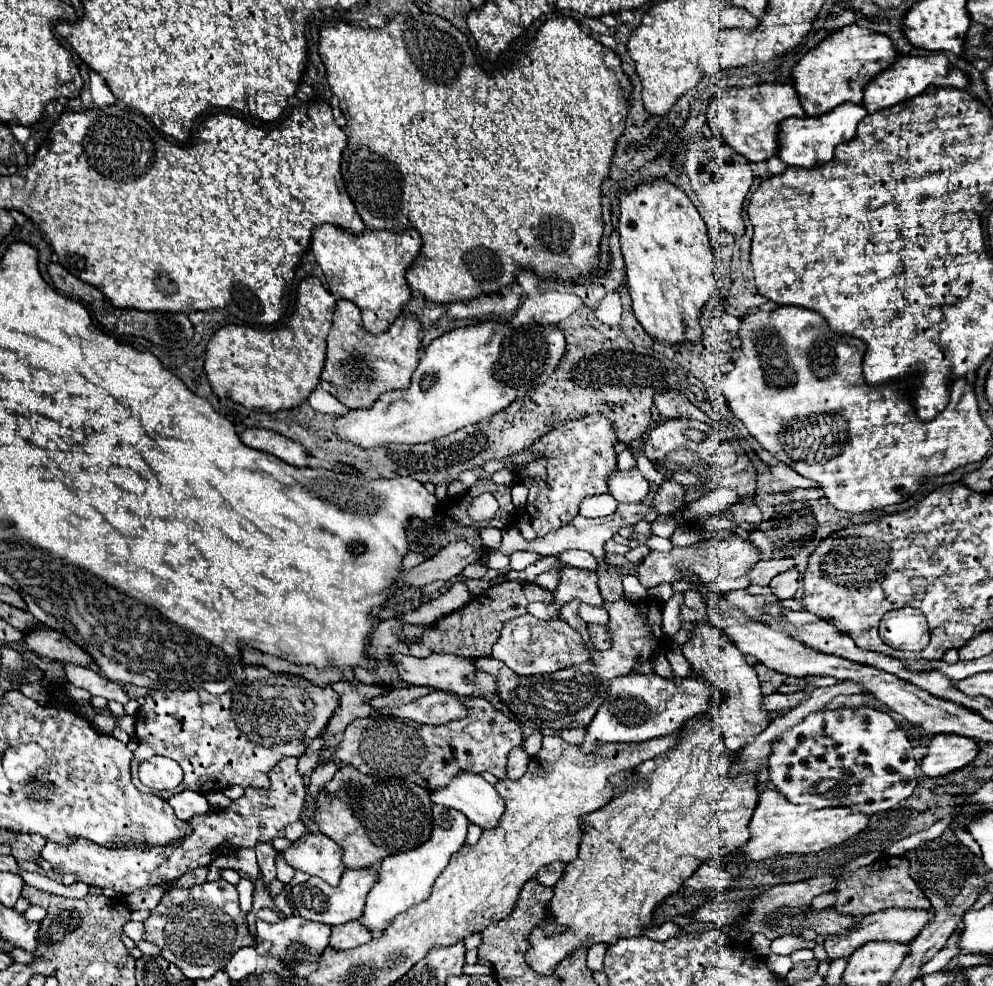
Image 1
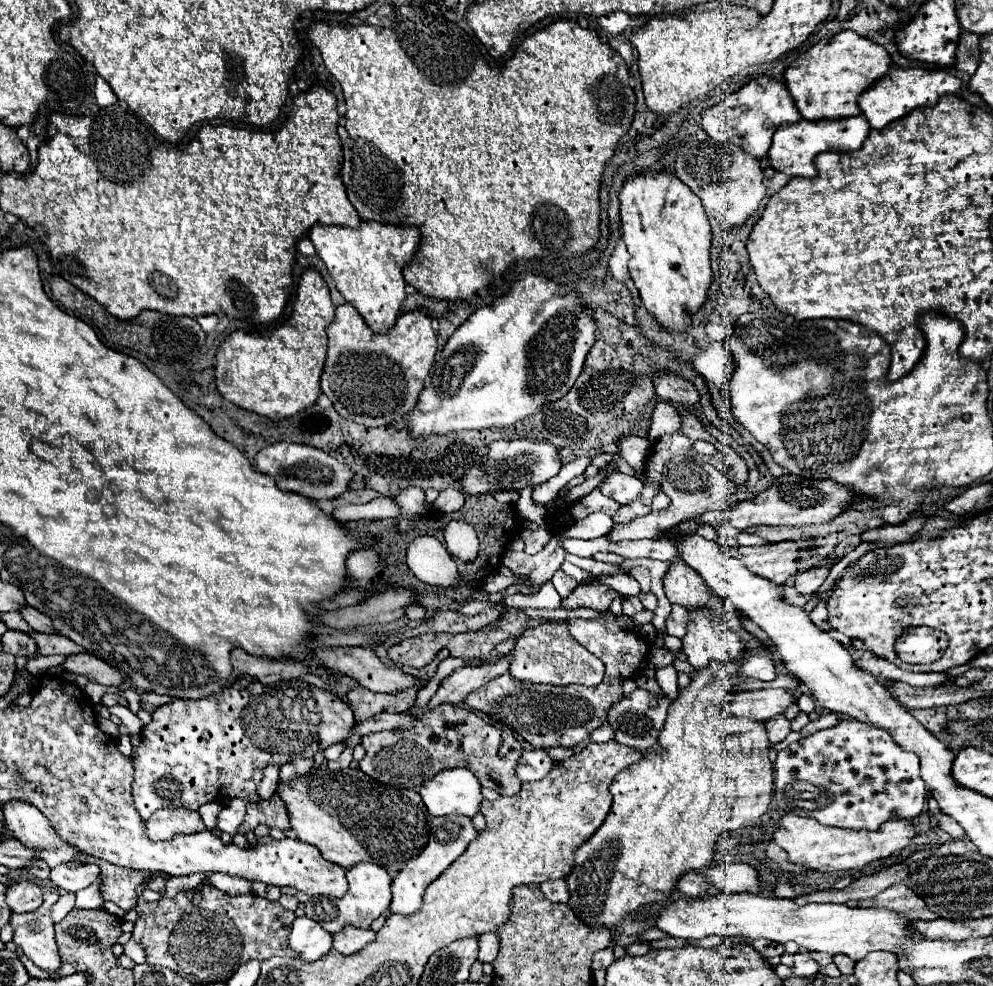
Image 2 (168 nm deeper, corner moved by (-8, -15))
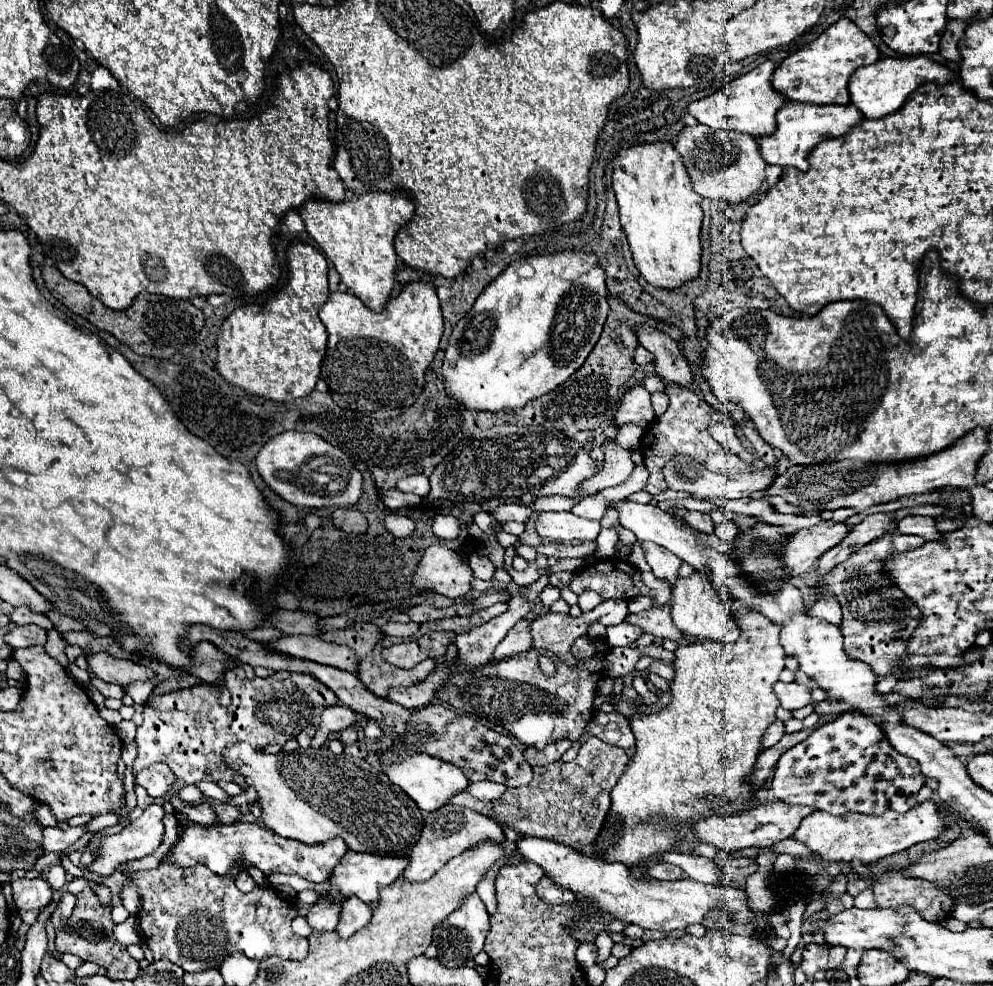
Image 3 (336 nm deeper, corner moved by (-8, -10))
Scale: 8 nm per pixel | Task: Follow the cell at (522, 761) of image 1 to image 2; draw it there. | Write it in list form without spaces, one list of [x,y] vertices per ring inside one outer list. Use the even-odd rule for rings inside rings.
[[[523,750],[517,762],[517,778],[521,782],[541,780],[551,770],[551,766],[553,762],[545,750]]]

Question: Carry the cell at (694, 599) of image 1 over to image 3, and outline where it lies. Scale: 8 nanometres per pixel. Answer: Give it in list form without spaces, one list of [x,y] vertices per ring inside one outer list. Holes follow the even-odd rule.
[[[663,605],[663,607],[655,607],[649,611],[641,611],[635,615],[627,615],[625,623],[637,625],[641,627],[645,633],[659,637],[659,639],[673,639],[679,641],[683,637],[683,633],[675,627],[675,623],[671,621],[671,605]]]

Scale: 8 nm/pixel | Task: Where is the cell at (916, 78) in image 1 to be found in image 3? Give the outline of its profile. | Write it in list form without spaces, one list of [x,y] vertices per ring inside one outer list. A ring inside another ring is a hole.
[[[879,57],[877,63],[867,65],[857,69],[851,79],[849,79],[849,99],[851,103],[863,113],[865,119],[881,119],[885,115],[891,115],[897,111],[905,97],[913,93],[917,87],[921,87],[927,81],[937,81],[937,83],[947,83],[951,77],[949,69],[935,63],[927,61],[927,57]]]

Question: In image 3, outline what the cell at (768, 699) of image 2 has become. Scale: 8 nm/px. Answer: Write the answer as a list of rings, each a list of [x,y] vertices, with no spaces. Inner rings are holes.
[[[777,681],[775,691],[777,691],[777,697],[781,701],[781,707],[787,711],[795,711],[795,709],[801,709],[801,707],[813,703],[811,689],[807,685]]]

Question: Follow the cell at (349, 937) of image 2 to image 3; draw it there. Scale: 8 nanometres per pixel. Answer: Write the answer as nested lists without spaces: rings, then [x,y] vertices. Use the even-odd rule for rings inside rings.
[[[351,895],[351,897],[345,899],[345,905],[343,905],[343,911],[341,911],[341,917],[339,917],[339,925],[337,925],[337,933],[343,939],[347,939],[355,931],[365,927],[365,923],[369,923],[369,919],[371,919],[371,907],[365,905],[355,895]]]

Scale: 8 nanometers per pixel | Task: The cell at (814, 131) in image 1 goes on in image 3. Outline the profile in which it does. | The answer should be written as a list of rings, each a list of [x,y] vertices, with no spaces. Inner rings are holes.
[[[789,101],[777,111],[777,129],[773,135],[759,137],[759,151],[761,157],[771,165],[781,167],[797,167],[799,171],[807,169],[807,155],[813,147],[825,139],[841,137],[845,131],[851,131],[861,123],[863,115],[853,105],[815,105],[815,103],[797,103]]]

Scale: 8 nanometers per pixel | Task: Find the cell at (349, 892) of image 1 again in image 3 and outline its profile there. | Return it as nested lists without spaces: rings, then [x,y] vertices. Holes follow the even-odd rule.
[[[349,851],[341,863],[331,873],[331,891],[329,895],[341,895],[343,899],[349,895],[357,895],[363,899],[367,905],[377,901],[379,889],[393,883],[409,865],[409,855],[403,857],[381,857],[381,855],[371,855],[371,853],[353,853]]]

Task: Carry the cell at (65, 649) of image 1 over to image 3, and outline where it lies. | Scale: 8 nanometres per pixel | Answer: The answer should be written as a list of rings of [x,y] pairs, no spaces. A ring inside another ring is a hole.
[[[95,653],[87,657],[89,669],[105,683],[115,683],[121,687],[127,687],[135,681],[147,681],[153,679],[155,673],[147,663],[139,661],[125,661],[125,659],[115,659],[107,653]]]

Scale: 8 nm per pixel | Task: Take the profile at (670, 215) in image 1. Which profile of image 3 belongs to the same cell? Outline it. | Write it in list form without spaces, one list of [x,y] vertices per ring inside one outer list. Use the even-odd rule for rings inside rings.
[[[657,141],[619,149],[613,157],[611,187],[619,203],[623,231],[641,275],[651,285],[663,289],[675,289],[697,277],[701,259],[699,233],[703,197],[693,191],[683,159],[673,143]]]

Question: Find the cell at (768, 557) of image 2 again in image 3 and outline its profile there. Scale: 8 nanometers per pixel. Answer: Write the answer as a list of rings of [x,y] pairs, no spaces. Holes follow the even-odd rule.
[[[821,521],[813,527],[801,529],[799,533],[791,535],[781,555],[787,575],[797,577],[809,571],[817,563],[817,559],[831,547],[839,545],[847,533],[849,527],[845,523]]]

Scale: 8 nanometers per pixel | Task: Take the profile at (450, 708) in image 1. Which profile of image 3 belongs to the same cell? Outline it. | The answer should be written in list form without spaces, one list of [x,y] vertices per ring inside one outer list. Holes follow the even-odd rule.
[[[345,705],[325,707],[325,709],[321,711],[321,725],[319,725],[319,729],[317,729],[315,737],[313,737],[313,745],[321,745],[321,743],[327,739],[327,735],[331,735],[331,733],[335,733],[335,731],[341,731],[341,729],[345,729],[345,727],[349,727],[349,725],[359,727],[361,719],[363,719],[363,715],[351,711],[351,709],[345,707]]]

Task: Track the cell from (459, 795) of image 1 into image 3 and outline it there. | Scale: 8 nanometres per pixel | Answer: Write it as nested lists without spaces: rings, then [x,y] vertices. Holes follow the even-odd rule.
[[[389,749],[379,755],[379,765],[385,771],[385,775],[391,779],[391,783],[397,783],[417,803],[417,807],[421,811],[435,811],[437,807],[447,803],[447,799],[451,799],[459,791],[467,789],[467,785],[469,785],[469,779],[463,775],[463,771],[459,767],[455,767],[453,763],[441,761],[437,757],[431,757],[427,753]],[[395,753],[399,755],[399,761],[393,759]]]

